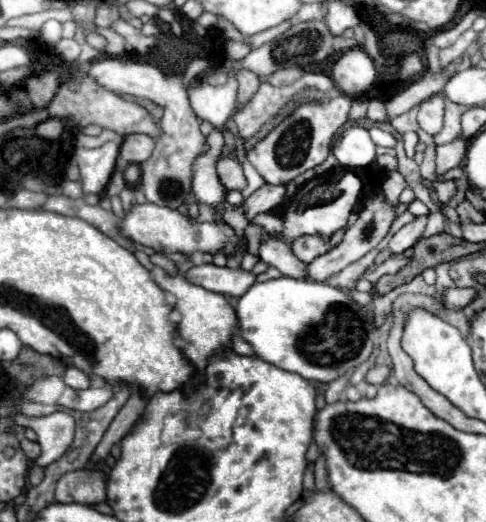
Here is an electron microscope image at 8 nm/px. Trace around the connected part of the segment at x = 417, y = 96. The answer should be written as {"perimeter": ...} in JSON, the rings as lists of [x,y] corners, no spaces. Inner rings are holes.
{"perimeter":[[[458,60],[454,64],[450,64],[446,70],[440,70],[436,76],[426,72],[420,80],[412,82],[406,90],[402,90],[394,98],[390,98],[386,102],[386,122],[396,118],[396,116],[400,116],[400,114],[404,114],[404,112],[408,112],[410,108],[420,104],[422,100],[430,98],[432,94],[440,92],[444,88],[444,82],[448,80],[448,74],[454,74],[456,64],[458,64]]]}

